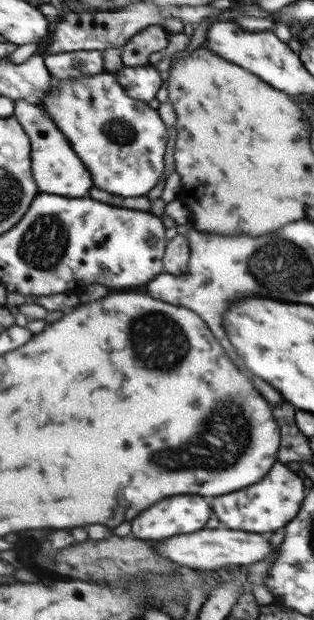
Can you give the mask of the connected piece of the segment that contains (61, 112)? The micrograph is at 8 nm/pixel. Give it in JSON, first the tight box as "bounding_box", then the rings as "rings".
{"bounding_box":[40,72,166,197],"rings":[[[104,72],[80,79],[58,79],[53,77],[52,90],[46,94],[40,107],[44,108],[58,124],[58,127],[73,142],[73,148],[86,167],[94,175],[94,185],[120,195],[120,197],[140,197],[148,193],[160,173],[164,171],[164,149],[166,149],[166,129],[158,119],[156,111],[152,111],[146,101],[130,98],[125,89],[117,81],[114,73]]]}

